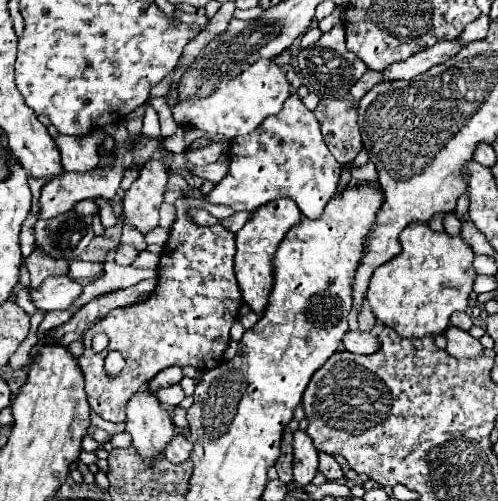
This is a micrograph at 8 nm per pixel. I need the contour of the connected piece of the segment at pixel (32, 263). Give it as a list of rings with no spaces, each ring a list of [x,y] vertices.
[[[34,247],[34,251],[30,253],[30,257],[24,259],[24,265],[26,265],[28,273],[30,273],[32,287],[40,285],[40,281],[44,281],[44,277],[66,275],[68,273],[68,261],[64,261],[64,259],[52,259],[48,253],[44,253],[38,247]]]

